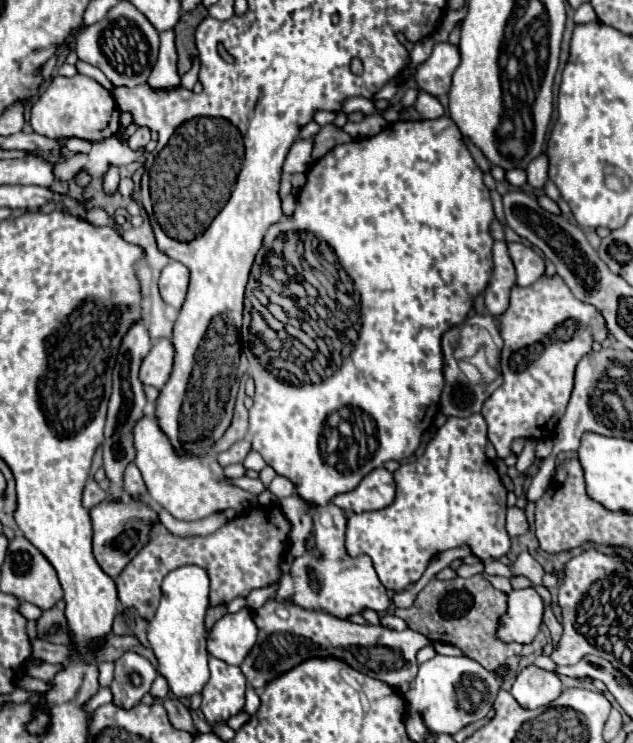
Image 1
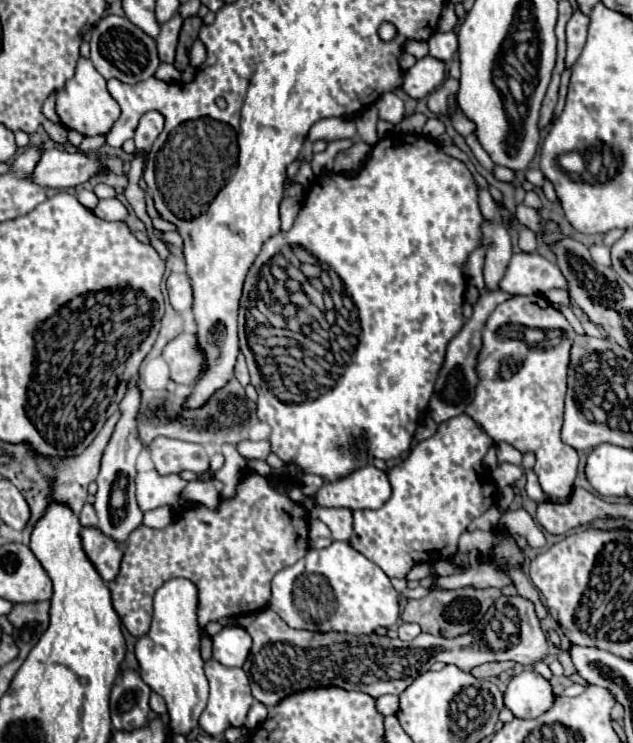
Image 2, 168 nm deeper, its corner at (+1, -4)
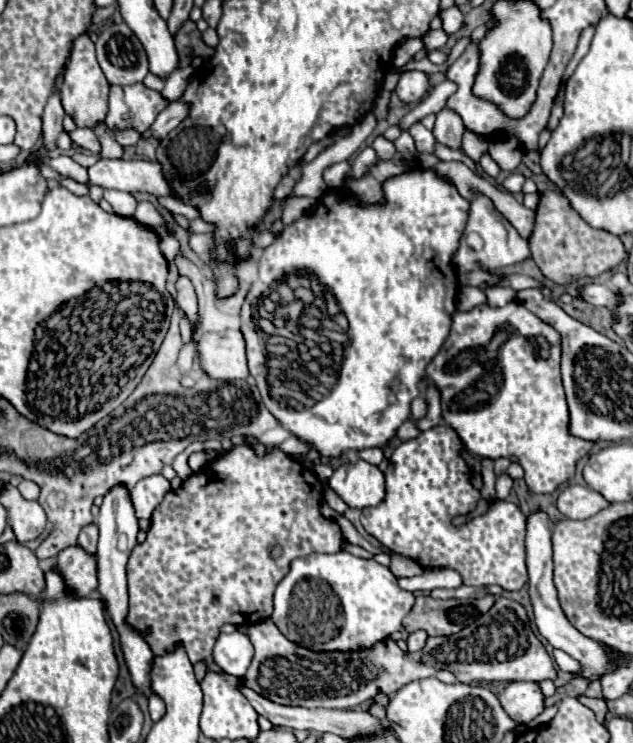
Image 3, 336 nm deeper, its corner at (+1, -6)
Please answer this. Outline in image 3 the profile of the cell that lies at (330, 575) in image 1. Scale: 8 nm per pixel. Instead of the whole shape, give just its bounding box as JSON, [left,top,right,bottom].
[270,552,414,652]

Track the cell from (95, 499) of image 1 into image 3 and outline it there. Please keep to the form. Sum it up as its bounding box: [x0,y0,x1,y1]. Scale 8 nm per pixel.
[78,524,98,554]

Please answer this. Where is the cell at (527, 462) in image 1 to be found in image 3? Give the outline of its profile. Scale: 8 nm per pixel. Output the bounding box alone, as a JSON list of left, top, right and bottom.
[558,484,610,520]

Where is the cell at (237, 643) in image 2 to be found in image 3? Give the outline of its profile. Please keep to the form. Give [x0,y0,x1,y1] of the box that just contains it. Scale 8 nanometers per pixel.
[214,632,254,678]

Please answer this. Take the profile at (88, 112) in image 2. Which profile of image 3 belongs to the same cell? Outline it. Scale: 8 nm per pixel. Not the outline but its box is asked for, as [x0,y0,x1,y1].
[62,34,110,128]

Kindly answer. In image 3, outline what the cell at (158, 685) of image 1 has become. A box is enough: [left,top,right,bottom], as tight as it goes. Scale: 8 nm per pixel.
[150,694,166,722]

